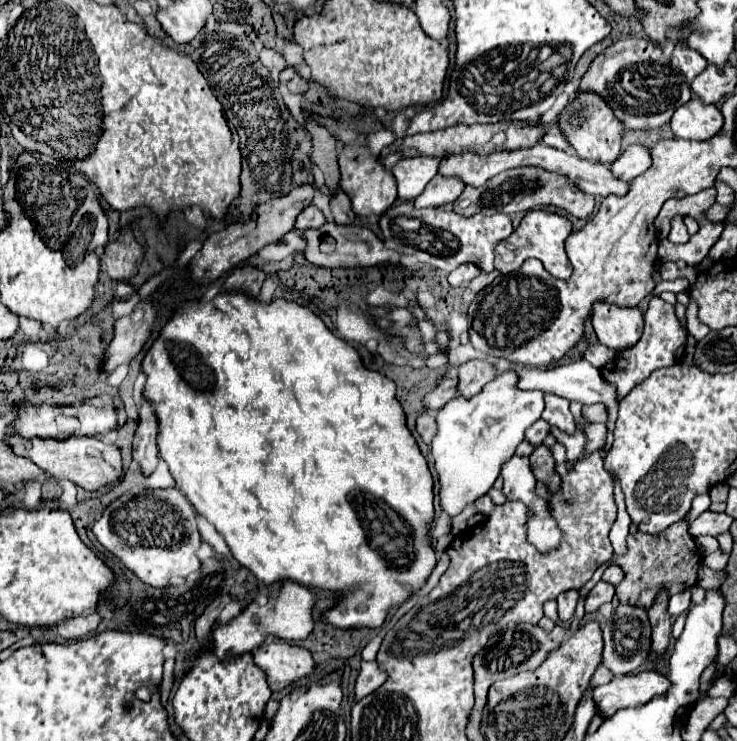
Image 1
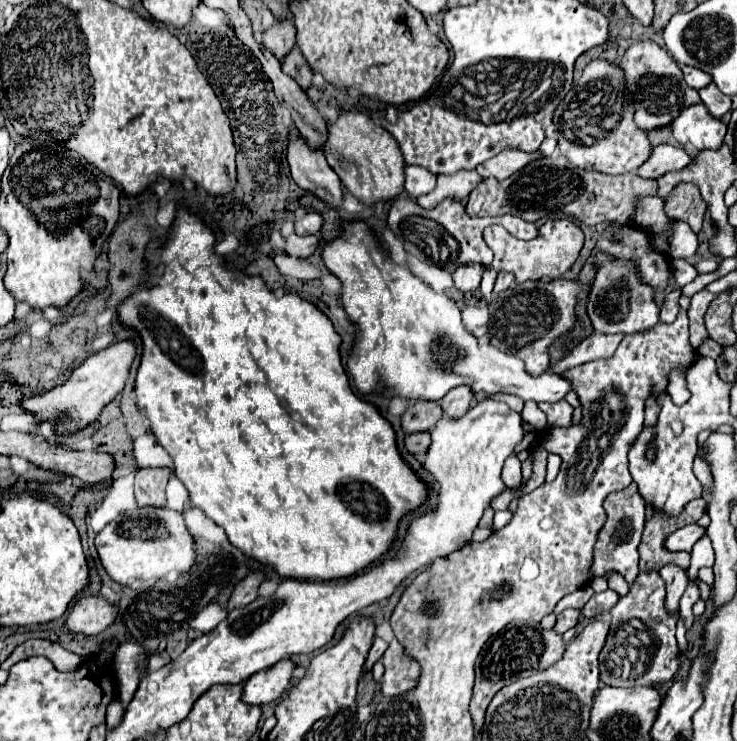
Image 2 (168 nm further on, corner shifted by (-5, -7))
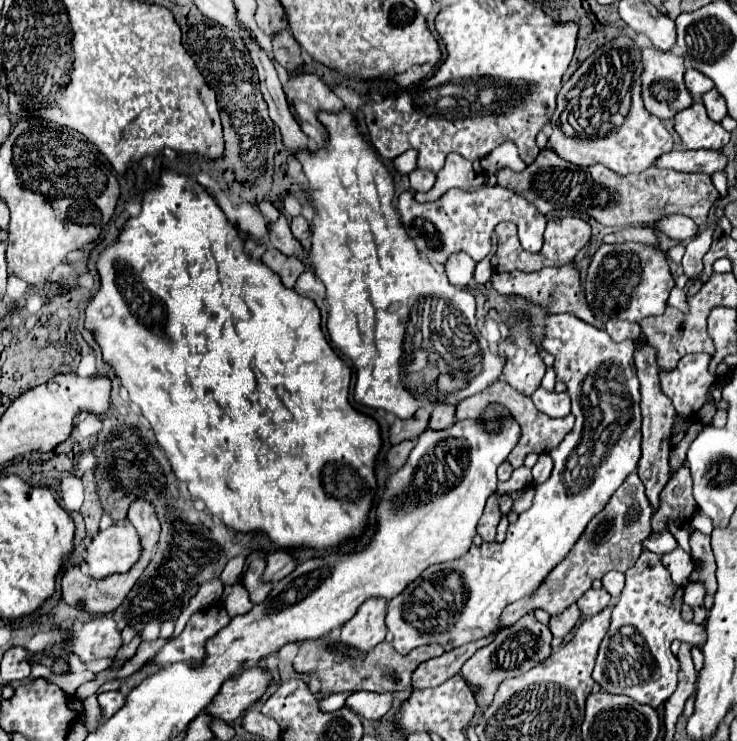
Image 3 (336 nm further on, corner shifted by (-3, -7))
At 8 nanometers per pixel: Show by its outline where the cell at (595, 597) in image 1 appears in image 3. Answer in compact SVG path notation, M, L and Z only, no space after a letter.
M589 590L577 600L577 606L585 616L595 616L603 608L607 608L609 602L611 602L611 596L605 590Z

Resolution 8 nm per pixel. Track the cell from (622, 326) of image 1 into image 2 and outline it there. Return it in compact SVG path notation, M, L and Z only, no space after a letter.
M599 252L595 256L595 278L591 282L587 314L593 322L595 332L603 334L635 334L639 330L647 330L659 322L659 306L655 302L655 290L645 284L637 274L637 264L631 260L617 260L607 252Z

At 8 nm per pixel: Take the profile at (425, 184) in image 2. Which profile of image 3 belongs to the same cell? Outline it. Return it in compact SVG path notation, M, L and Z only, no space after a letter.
M413 170L409 174L409 180L411 180L411 188L415 192L425 192L433 186L435 182L435 174L433 172L427 172L427 170Z

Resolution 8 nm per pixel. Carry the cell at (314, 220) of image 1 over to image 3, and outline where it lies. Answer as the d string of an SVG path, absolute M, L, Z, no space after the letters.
M295 216L295 218L291 220L291 232L293 232L293 236L295 236L301 244L307 244L309 238L311 238L309 222L307 222L303 216Z

